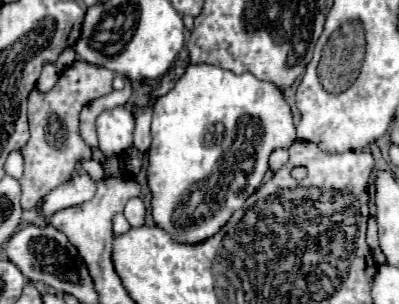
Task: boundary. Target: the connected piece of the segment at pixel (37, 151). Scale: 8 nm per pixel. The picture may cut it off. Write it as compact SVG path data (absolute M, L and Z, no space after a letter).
M74 61L58 79L56 87L48 93L38 93L36 89L28 97L28 121L30 121L30 141L22 149L24 155L24 175L22 185L22 207L34 209L36 203L58 185L72 177L72 171L80 159L90 155L90 147L80 139L78 115L86 103L104 97L114 91L114 73L106 67L92 65L86 61Z

